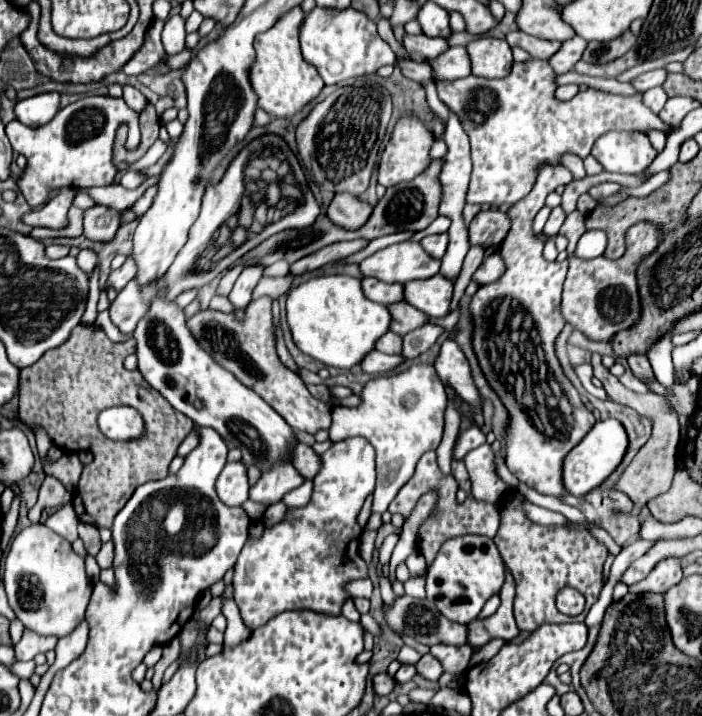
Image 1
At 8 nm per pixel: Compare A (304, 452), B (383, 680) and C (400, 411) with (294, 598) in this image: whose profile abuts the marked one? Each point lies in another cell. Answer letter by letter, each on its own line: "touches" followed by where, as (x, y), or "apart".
A: touches (319, 467)
B: apart
C: touches (374, 454)

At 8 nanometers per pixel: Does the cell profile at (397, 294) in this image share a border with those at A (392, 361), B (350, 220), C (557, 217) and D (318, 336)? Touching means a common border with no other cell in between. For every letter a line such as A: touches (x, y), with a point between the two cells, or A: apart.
A: apart
B: apart
C: apart
D: touches (370, 298)

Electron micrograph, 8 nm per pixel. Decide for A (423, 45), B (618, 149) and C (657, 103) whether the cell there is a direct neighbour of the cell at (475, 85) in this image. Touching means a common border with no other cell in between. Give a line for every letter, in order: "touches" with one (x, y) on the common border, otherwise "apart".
A: apart
B: touches (615, 130)
C: touches (647, 106)

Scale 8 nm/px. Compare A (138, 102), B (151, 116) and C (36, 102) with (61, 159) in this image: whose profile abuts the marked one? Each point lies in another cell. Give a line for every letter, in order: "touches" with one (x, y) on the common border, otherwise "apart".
A: touches (129, 105)
B: touches (140, 132)
C: touches (38, 126)

